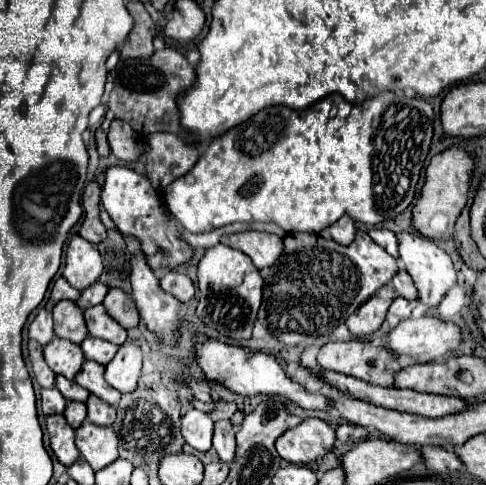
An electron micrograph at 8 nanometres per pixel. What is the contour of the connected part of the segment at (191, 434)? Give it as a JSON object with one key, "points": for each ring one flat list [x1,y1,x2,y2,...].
{"points":[[190,410,182,418,182,436,186,444,200,452,208,452,212,448,212,434,214,434,214,420,210,414,200,410]]}

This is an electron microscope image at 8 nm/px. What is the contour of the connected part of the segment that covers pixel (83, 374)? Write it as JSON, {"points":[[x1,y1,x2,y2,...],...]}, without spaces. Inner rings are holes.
{"points":[[86,360,86,362,84,362,82,370,76,374,76,382,78,382,82,388,86,388,86,390,90,390,92,394,96,394,98,398,102,398,104,402,112,404,112,406,118,404,118,400,120,400,120,396,122,396,116,388,112,388,112,386,104,380,104,366,98,364,98,362,92,362,92,360]]}

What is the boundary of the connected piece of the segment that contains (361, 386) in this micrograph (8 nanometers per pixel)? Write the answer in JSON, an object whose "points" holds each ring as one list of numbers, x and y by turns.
{"points":[[320,372,320,376,324,380,328,380,328,384,336,386,338,390,358,398,358,400,364,400,364,402,370,402,370,404,376,404,376,406,384,406,384,408,390,408,390,410,398,410,398,412,410,412,410,414,420,414,420,416,426,416,426,418,442,418,442,416,448,416,448,414,458,414,462,410,466,410,468,402,462,400,462,398,452,398,452,396,438,396,438,394,422,394,422,392,414,392,414,390,400,390,400,388,382,388,382,386,372,386,368,382,362,382,362,380,356,380,352,376,344,376,344,374,334,374,334,372]]}

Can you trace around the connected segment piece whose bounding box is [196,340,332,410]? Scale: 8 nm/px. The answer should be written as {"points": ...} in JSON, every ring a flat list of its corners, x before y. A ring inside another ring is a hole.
{"points":[[206,340,206,342,198,344,196,350,198,350,198,364,202,366,206,378,224,384,226,388,234,390,234,392,240,394,240,396,256,396,256,394,282,396,282,398,288,398,288,400,298,402,298,404,300,404,302,408,306,408,306,410,332,410,330,402,328,402,322,394,306,392,300,384,292,382,290,376,280,368,278,360,276,360,274,356,270,356,270,354,256,352,256,354,252,354,250,360,248,360,248,352,250,352,250,350,246,350,246,348,236,348,236,346,218,342,218,340]]}

